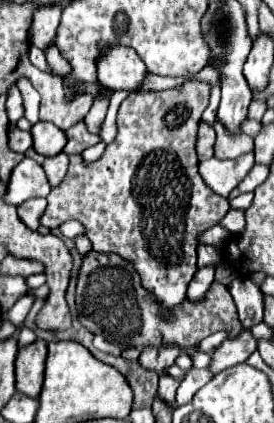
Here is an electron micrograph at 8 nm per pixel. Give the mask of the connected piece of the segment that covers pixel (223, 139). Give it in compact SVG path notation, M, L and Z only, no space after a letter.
M216 121L216 145L214 145L214 157L218 159L236 159L244 153L254 151L254 139L241 133L238 137L230 137L226 129L222 129L222 123Z

